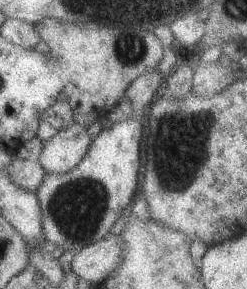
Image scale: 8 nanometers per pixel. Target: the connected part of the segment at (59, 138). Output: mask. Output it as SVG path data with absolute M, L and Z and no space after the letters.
M72 122L49 140L42 142L41 153L34 158L46 174L66 173L86 155L92 141L86 128Z

